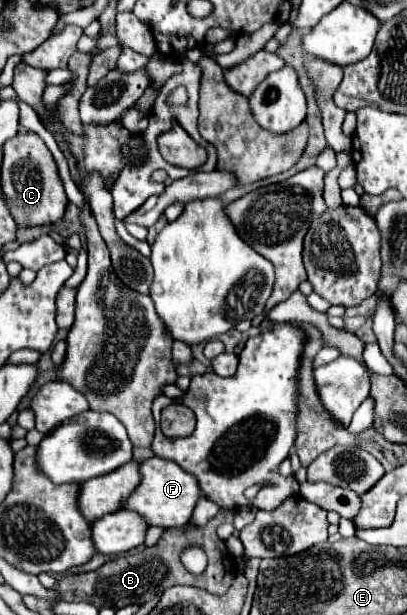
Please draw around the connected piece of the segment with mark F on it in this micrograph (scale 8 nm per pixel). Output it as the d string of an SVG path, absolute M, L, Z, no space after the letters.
M158 457L144 459L138 463L140 471L140 483L124 503L124 509L140 513L144 521L152 527L162 527L162 529L172 529L172 527L182 527L188 523L192 509L196 501L200 499L200 487L194 475L188 475L184 469L180 469L174 461L164 461Z

